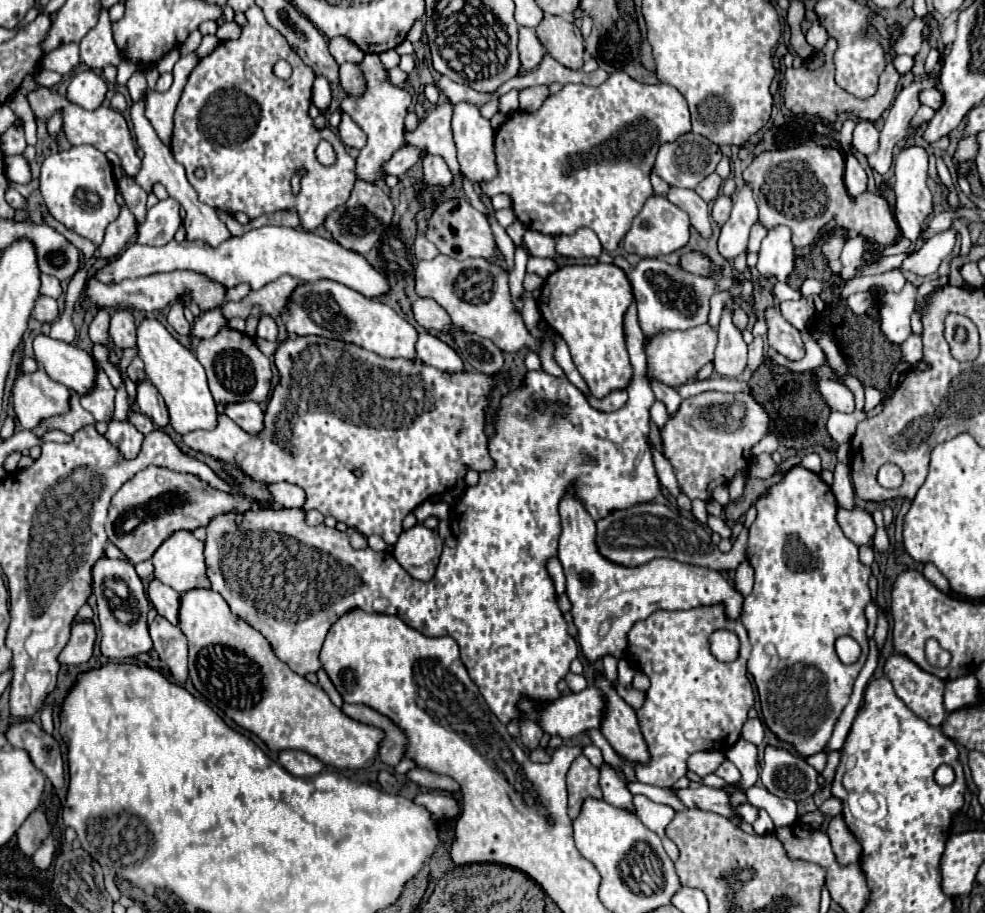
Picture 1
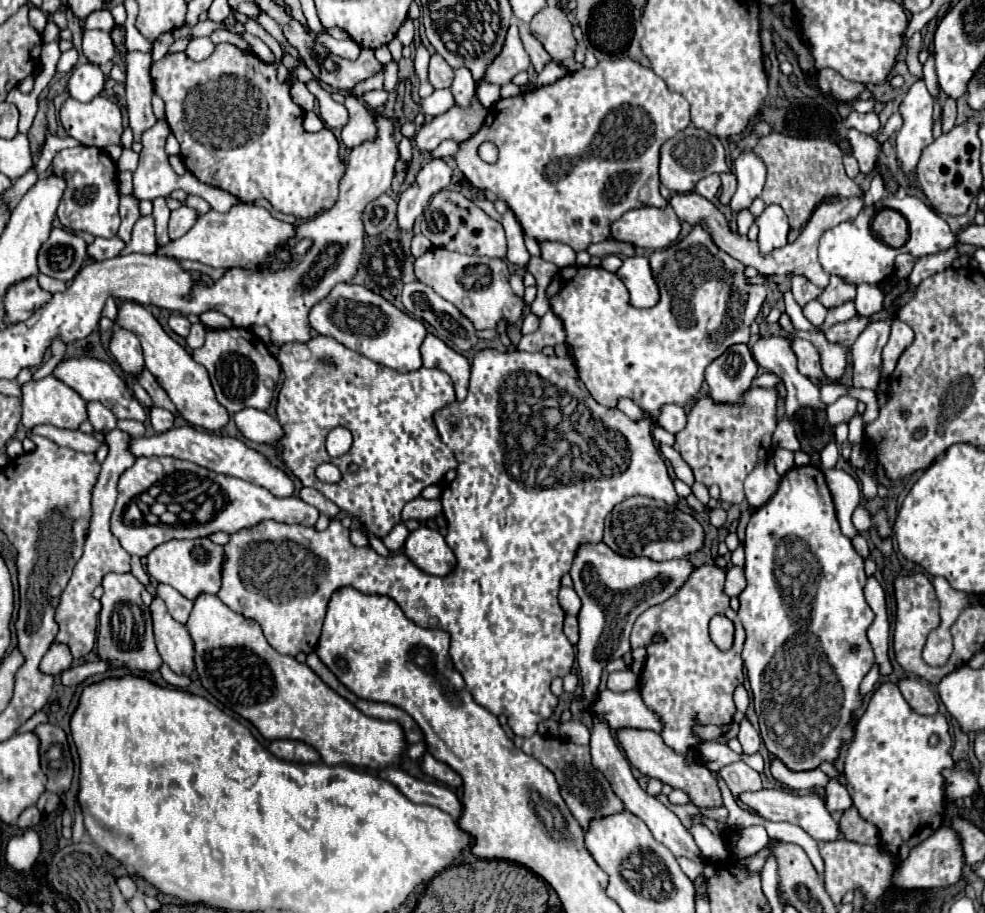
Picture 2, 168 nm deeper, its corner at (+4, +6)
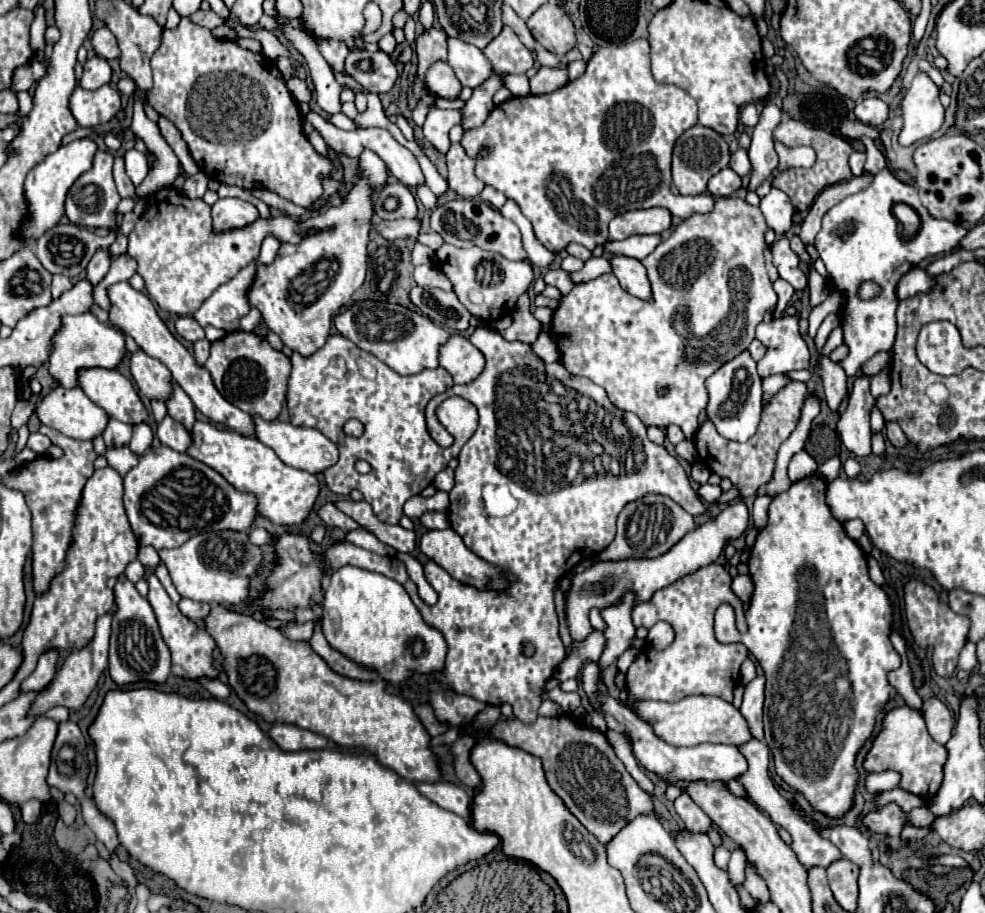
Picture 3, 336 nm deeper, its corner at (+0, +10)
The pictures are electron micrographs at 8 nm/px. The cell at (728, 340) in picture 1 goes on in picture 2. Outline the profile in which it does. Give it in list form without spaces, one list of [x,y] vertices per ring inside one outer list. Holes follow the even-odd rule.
[[[743,343],[729,347],[705,369],[709,393],[719,403],[735,403],[741,399],[741,393],[751,387],[755,375],[757,363]]]

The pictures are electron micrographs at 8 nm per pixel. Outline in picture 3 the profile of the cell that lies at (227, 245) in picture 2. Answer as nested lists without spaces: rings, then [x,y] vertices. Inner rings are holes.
[[[219,199],[213,205],[213,227],[217,227],[217,231],[223,229],[233,229],[233,227],[245,227],[249,223],[253,223],[253,219],[259,217],[257,207],[253,207],[251,203],[243,201],[243,199]]]

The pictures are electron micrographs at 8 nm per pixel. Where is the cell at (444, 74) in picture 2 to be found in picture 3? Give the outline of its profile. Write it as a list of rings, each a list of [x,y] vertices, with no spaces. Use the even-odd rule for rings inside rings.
[[[425,29],[419,37],[417,37],[417,59],[419,59],[419,77],[423,79],[425,71],[437,61],[437,59],[445,59],[445,33],[441,29]]]

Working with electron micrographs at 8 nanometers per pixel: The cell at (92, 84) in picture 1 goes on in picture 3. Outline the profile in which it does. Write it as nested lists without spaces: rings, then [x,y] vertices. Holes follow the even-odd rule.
[[[95,55],[95,57],[87,59],[87,63],[83,65],[83,77],[81,77],[79,85],[83,89],[97,89],[109,81],[111,81],[111,67],[103,57]]]

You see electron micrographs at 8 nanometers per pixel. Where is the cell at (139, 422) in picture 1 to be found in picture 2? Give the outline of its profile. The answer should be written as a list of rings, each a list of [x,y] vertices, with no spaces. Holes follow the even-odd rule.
[[[81,353],[81,355],[69,357],[69,359],[61,359],[57,363],[57,367],[53,369],[53,375],[57,379],[61,379],[65,385],[69,385],[71,389],[75,389],[85,401],[99,401],[105,407],[109,407],[117,419],[135,419],[135,421],[143,423],[147,417],[143,405],[133,397],[133,393],[127,391],[125,381],[117,375],[117,371],[109,363],[105,363],[97,357]]]

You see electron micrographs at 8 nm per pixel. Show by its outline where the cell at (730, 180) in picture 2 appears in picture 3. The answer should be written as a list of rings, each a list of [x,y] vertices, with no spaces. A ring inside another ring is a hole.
[[[737,149],[733,155],[731,155],[731,163],[729,167],[733,167],[733,171],[737,171],[737,175],[745,177],[751,169],[751,161],[749,161],[749,155],[747,155],[747,149]]]

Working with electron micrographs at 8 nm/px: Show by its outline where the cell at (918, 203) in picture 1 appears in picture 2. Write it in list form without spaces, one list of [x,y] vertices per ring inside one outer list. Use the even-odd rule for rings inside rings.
[[[919,79],[913,83],[899,107],[905,123],[895,139],[897,161],[907,179],[913,177],[913,171],[921,159],[923,149],[933,143],[933,105],[935,99],[927,91],[925,83]]]

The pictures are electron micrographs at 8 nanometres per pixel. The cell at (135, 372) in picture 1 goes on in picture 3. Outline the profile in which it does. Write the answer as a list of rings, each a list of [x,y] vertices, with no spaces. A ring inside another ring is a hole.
[[[173,383],[173,399],[169,399],[169,403],[167,403],[167,411],[169,411],[169,415],[175,421],[183,423],[183,427],[187,431],[193,429],[193,423],[195,423],[195,405],[189,399],[189,395],[177,383]]]

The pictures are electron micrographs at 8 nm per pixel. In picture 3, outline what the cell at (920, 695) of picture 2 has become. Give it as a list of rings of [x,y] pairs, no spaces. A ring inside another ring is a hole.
[[[925,699],[923,701],[923,709],[921,709],[923,717],[925,717],[925,723],[927,723],[927,729],[929,729],[929,735],[945,745],[951,737],[951,731],[953,731],[953,719],[951,719],[951,713],[949,709],[939,701],[939,699]]]

